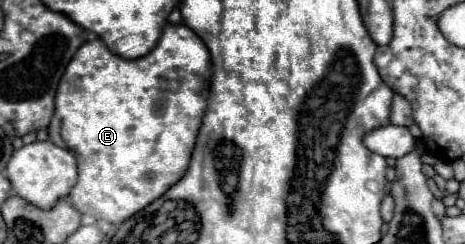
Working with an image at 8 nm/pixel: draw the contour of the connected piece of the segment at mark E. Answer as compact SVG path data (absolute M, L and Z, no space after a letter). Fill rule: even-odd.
M166 25L154 51L132 61L114 55L102 39L88 41L76 51L60 79L48 133L52 143L76 153L78 183L68 199L80 213L122 223L164 195L186 173L208 99L208 83L198 75L210 75L210 53L202 39L186 25Z

